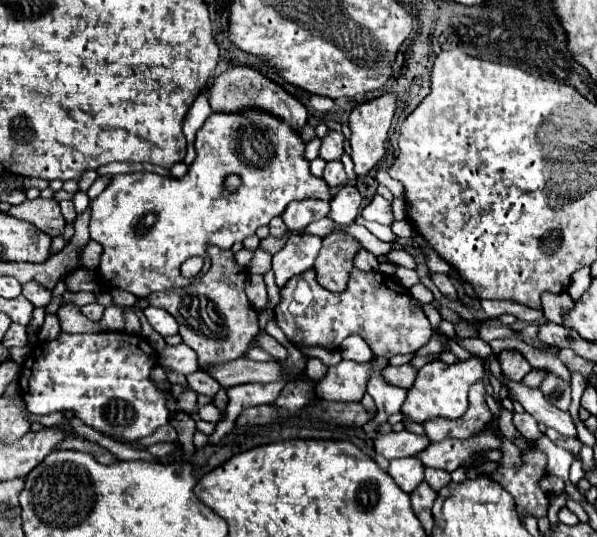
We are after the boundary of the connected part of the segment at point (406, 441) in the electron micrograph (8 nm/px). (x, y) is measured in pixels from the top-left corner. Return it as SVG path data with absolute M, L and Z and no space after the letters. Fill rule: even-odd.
M411 431L401 433L385 433L375 439L375 451L381 453L385 459L397 459L397 457L409 457L421 453L421 449L429 447L427 435L415 435Z

